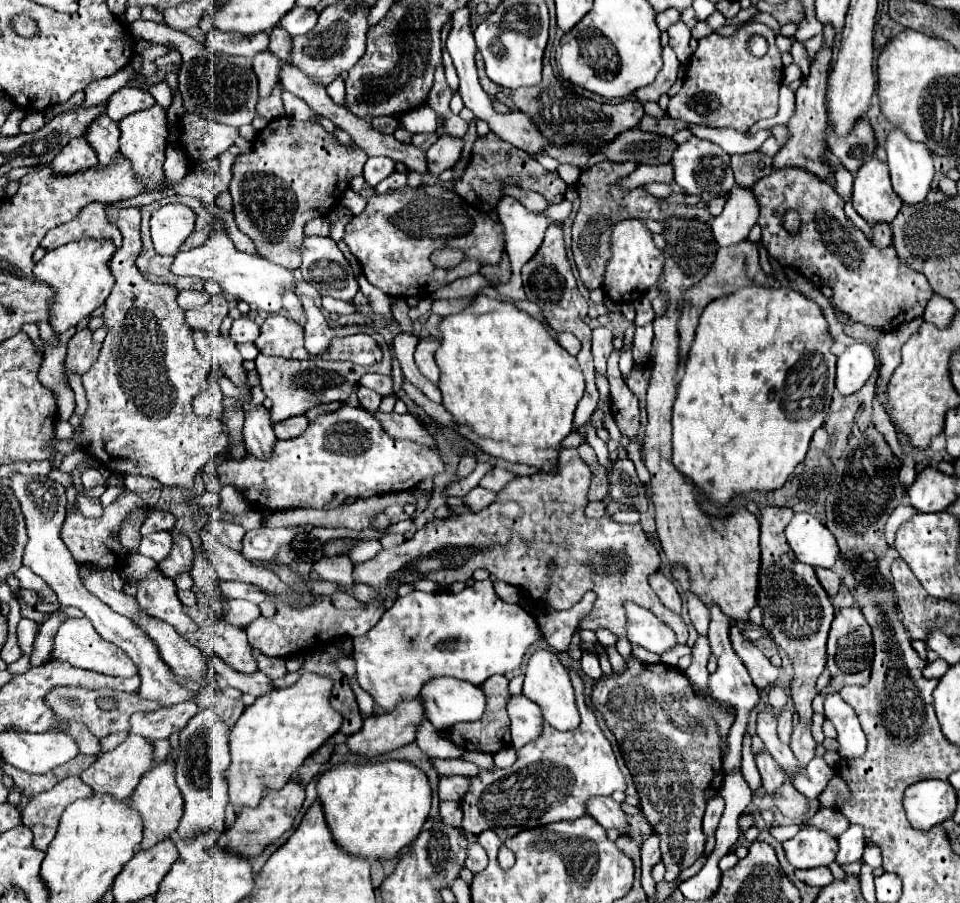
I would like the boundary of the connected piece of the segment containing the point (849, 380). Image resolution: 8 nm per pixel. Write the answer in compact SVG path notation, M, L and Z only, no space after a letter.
M865 343L849 345L837 359L835 387L841 395L851 395L865 385L873 371L875 371L873 349Z

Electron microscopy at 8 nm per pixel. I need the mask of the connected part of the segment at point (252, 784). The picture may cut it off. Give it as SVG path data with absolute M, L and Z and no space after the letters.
M303 673L291 687L273 689L245 709L229 733L231 765L227 769L227 783L229 803L235 811L243 805L259 805L261 781L267 787L281 789L299 765L341 729L343 717L329 705L331 691L333 679L317 673Z

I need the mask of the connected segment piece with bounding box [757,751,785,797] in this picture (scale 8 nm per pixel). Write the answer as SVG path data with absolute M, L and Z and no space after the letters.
M763 751L757 757L757 769L761 773L761 783L763 783L765 793L769 797L773 797L775 791L785 783L785 773L775 765L775 761L771 759L771 755L767 751Z

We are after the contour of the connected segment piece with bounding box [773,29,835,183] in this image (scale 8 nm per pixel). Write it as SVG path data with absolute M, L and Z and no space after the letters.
M823 29L825 35L825 47L817 53L813 65L811 65L811 73L809 77L803 79L803 85L797 89L795 93L795 115L791 117L791 121L787 123L789 127L789 137L787 143L775 153L773 157L773 169L781 169L781 167L803 167L819 177L827 177L827 181L833 183L831 179L831 171L825 165L825 151L827 145L823 141L823 129L827 125L827 107L825 107L825 93L827 93L827 75L829 75L829 61L831 61L831 47L833 47L833 37L835 33L831 33L831 29Z

